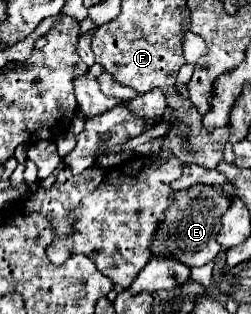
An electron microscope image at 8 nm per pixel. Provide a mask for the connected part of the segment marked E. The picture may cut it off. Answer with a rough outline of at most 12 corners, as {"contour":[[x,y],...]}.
{"contour":[[209,184],[175,190],[153,256],[203,266],[221,250],[231,198]]}

